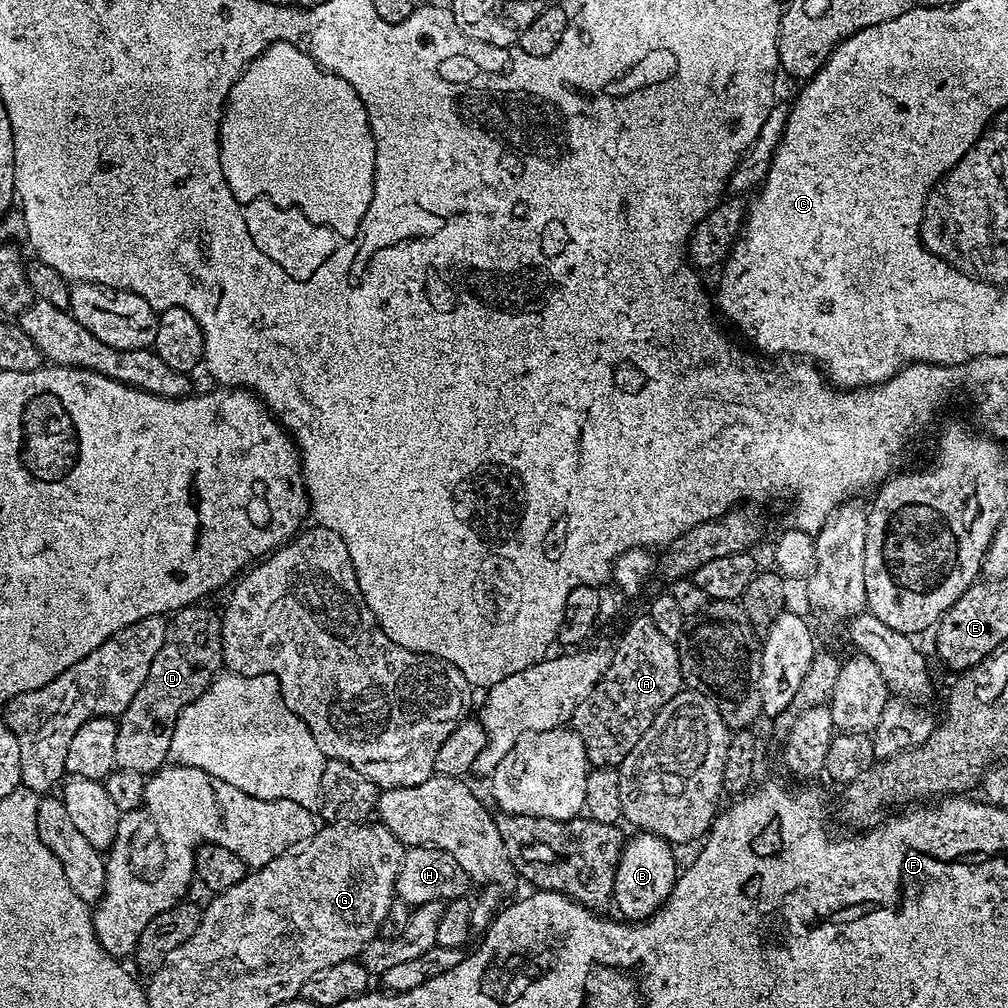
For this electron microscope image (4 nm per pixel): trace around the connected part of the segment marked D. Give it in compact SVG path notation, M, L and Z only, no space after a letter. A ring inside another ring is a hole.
M203 603L192 604L168 620L166 642L162 642L162 650L154 654L146 682L142 682L130 706L118 717L118 739L114 742L116 768L134 770L134 774L147 778L165 767L169 763L170 738L174 738L174 726L182 710L198 699L224 668L221 613L204 607Z

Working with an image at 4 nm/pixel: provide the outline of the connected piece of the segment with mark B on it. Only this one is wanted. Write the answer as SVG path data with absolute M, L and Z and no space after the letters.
M637 831L636 837L625 843L620 861L614 874L614 890L612 904L621 912L619 915L628 922L643 922L649 920L660 907L670 898L676 885L678 867L673 845L660 836L649 832Z

